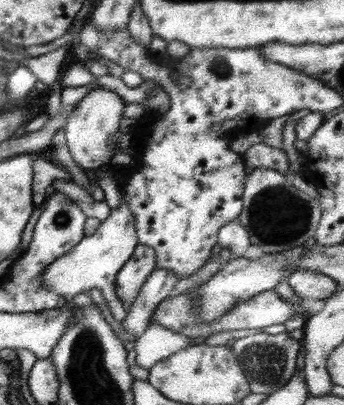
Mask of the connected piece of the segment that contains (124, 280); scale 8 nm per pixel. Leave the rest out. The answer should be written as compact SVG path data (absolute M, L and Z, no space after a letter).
M137 244L132 256L116 274L114 289L125 307L129 307L146 282L146 277L155 269L156 254L145 245Z

